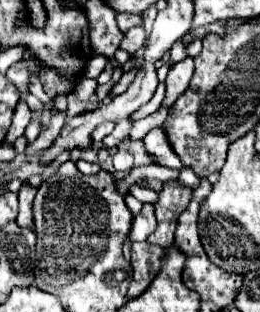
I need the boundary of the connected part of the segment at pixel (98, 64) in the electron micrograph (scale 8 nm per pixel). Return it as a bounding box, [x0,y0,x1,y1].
[83,55,109,79]

